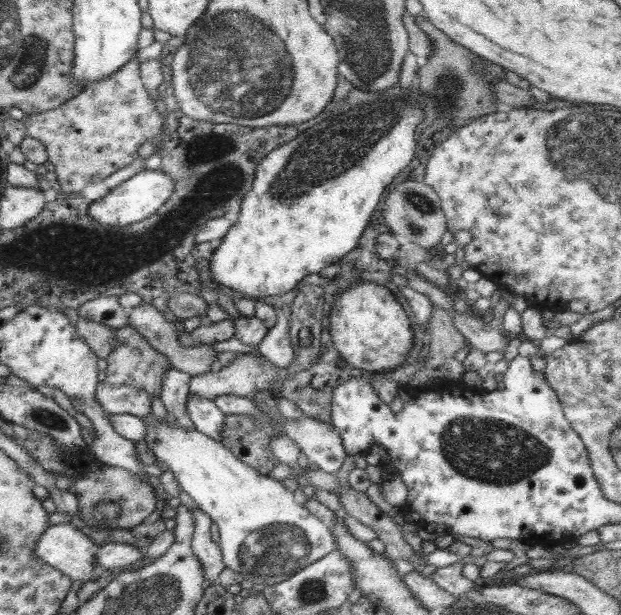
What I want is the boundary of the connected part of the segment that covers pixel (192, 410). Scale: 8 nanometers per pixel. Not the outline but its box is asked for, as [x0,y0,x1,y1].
[186,392,226,441]

